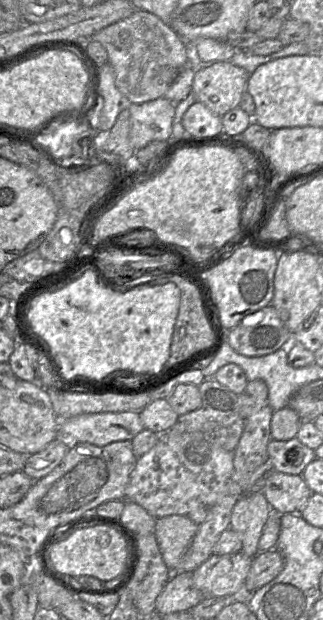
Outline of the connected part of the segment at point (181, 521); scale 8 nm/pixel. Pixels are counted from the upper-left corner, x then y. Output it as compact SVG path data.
M170 515L156 519L155 537L163 561L174 570L192 543L199 525L186 515Z

